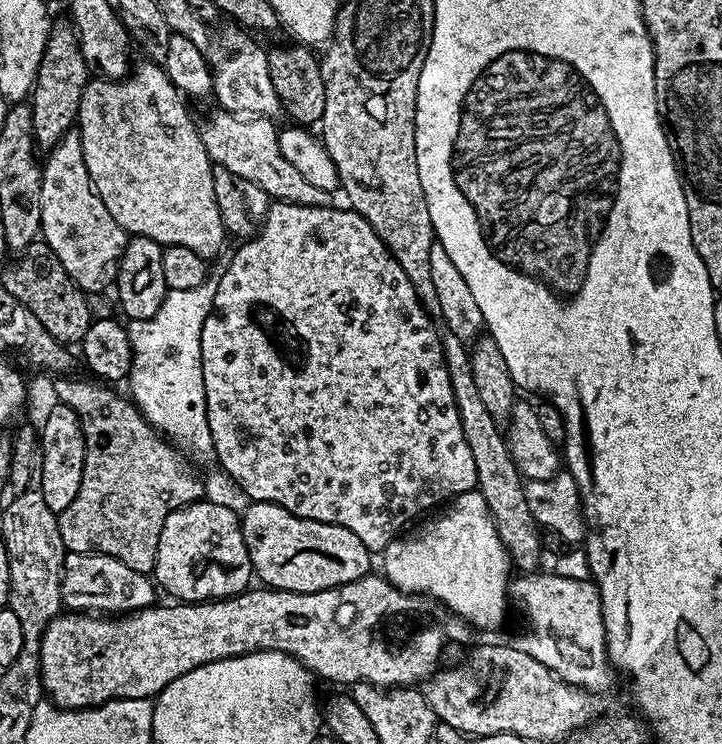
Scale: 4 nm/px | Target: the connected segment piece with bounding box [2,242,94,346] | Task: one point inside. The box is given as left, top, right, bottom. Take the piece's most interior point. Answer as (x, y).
(37, 279)

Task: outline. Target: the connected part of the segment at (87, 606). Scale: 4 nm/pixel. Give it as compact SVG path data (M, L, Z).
M68 552L65 555L61 574L61 598L65 609L89 614L140 612L157 603L156 592L157 585L145 573L130 570L130 566L126 566L126 562L118 562L118 558L91 552Z

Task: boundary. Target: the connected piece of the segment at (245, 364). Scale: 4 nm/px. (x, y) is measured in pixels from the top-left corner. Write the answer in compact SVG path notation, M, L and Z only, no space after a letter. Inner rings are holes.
M283 202L273 203L264 219L264 227L252 239L245 240L239 245L240 249L233 254L228 269L224 273L219 273L218 292L214 296L212 312L206 318L201 334L202 379L205 383L206 418L209 419L210 434L213 436L213 449L217 452L217 465L221 469L224 467L225 474L230 479L237 480L244 487L244 492L249 496L247 498L249 501L270 502L282 506L287 512L298 518L306 518L314 522L326 522L334 526L346 526L346 530L350 530L350 534L355 534L362 541L362 546L366 546L369 552L380 554L383 553L388 543L397 539L413 523L411 520L419 512L424 512L427 508L442 503L443 500L449 499L448 501L451 501L464 492L473 491L476 486L476 471L474 470L474 457L470 454L470 446L466 446L466 434L462 434L462 422L458 418L458 410L454 402L454 390L450 386L450 374L446 370L446 362L444 361L442 336L441 333L436 333L436 328L432 325L433 317L425 312L424 307L420 305L420 299L414 294L414 286L410 286L410 278L406 278L406 270L402 270L402 266L398 266L396 259L388 253L388 248L382 242L382 238L378 238L378 234L370 226L370 222L366 222L366 218L362 218L354 211L345 210L343 212L340 208L332 207L319 208L318 206L302 206L301 204Z

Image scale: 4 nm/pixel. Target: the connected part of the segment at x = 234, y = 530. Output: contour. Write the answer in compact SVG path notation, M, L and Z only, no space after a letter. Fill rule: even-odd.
M201 498L194 504L187 504L185 508L171 512L166 522L162 522L162 534L158 534L158 554L154 554L151 575L155 583L163 591L165 588L176 602L203 602L237 596L254 580L252 563L240 530L238 512L216 500L208 499Z

